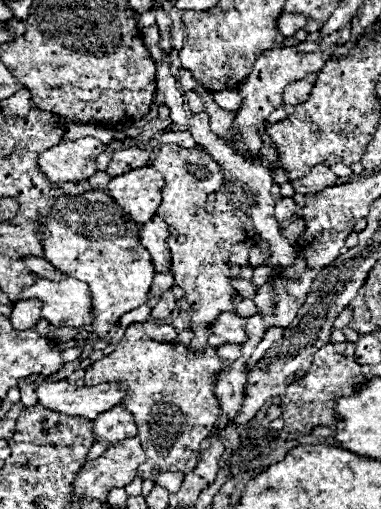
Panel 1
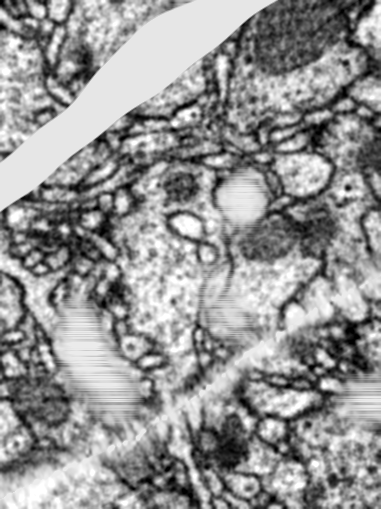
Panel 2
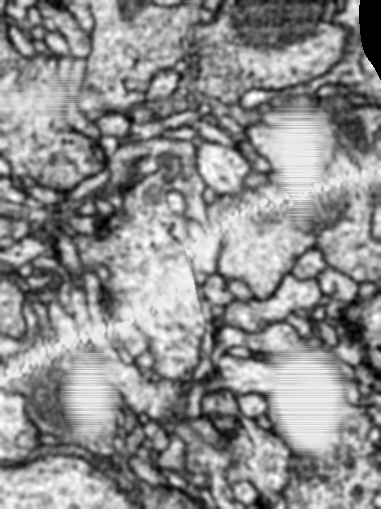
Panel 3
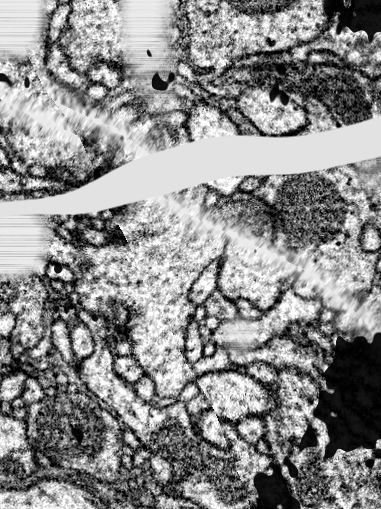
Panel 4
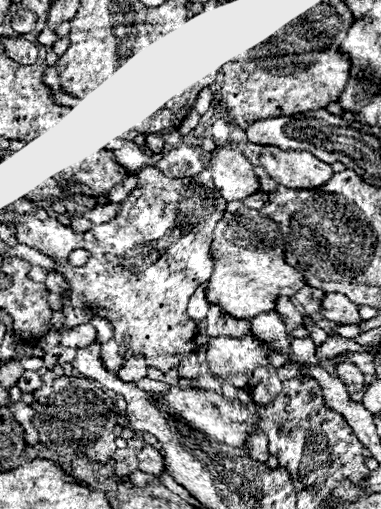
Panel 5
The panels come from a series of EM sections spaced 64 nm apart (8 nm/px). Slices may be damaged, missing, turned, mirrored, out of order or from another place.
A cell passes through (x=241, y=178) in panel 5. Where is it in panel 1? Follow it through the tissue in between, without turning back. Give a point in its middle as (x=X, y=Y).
(x=138, y=191)

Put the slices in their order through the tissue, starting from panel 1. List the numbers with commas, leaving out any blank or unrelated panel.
1, 2, 3, 4, 5

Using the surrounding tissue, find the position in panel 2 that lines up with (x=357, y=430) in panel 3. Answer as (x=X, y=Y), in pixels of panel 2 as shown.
(x=367, y=450)

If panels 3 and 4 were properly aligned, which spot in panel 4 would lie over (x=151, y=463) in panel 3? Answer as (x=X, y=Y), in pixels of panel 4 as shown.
(x=156, y=492)

